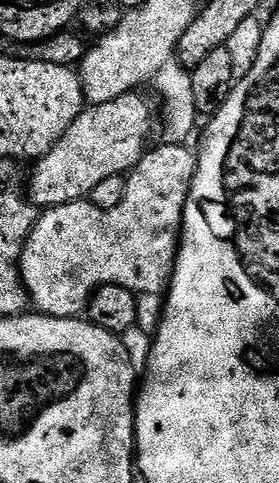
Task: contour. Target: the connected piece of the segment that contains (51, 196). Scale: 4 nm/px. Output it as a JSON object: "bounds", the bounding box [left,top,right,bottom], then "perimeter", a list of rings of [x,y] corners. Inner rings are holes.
{"bounds":[26,91,152,210],"perimeter":[[[139,91],[122,94],[122,98],[114,98],[114,102],[102,102],[85,107],[83,112],[74,118],[70,130],[39,160],[35,161],[33,172],[26,187],[28,195],[37,209],[43,210],[69,204],[75,200],[91,197],[94,186],[105,180],[123,176],[132,171],[149,147],[148,135],[152,132],[152,108],[148,100]]]}

